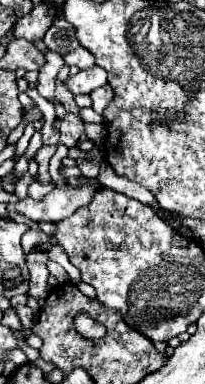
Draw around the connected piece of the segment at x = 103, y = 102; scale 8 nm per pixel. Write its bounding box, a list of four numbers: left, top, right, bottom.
[91,85,113,113]

